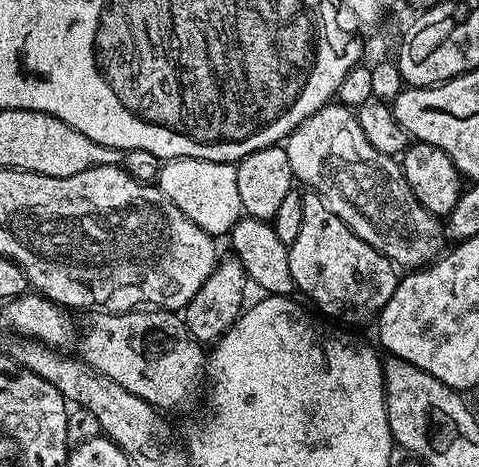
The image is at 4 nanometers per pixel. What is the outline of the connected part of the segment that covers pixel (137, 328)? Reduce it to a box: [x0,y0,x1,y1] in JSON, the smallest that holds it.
[77,307,205,409]

